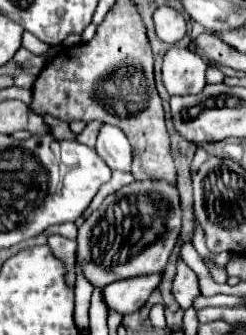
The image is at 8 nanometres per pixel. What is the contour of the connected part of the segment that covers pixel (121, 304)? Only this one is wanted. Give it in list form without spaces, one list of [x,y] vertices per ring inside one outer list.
[[[137,276],[131,280],[119,280],[113,284],[107,284],[103,292],[103,302],[109,310],[119,314],[131,314],[137,312],[149,298],[151,290],[155,290],[161,282],[159,276]]]

